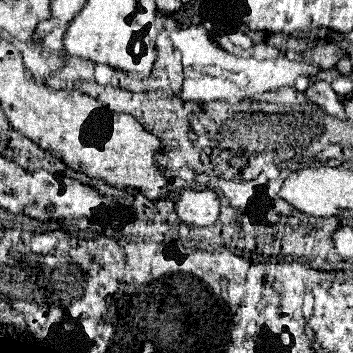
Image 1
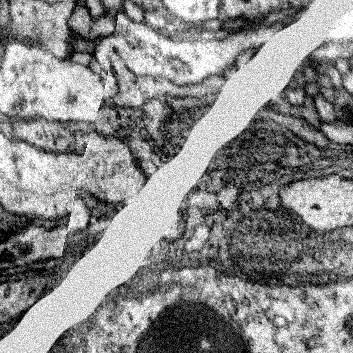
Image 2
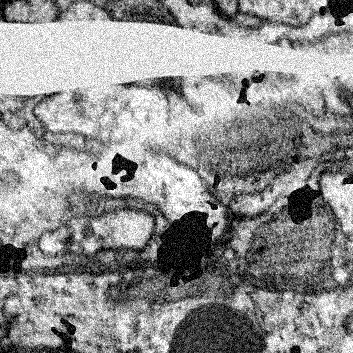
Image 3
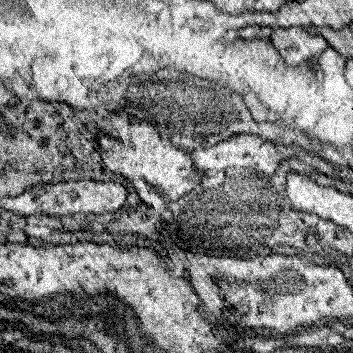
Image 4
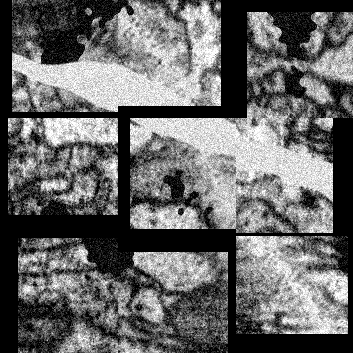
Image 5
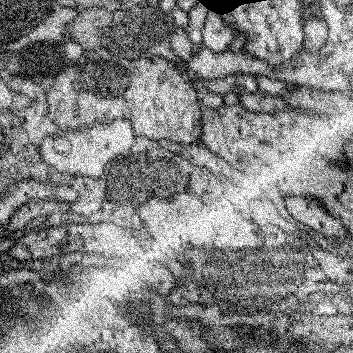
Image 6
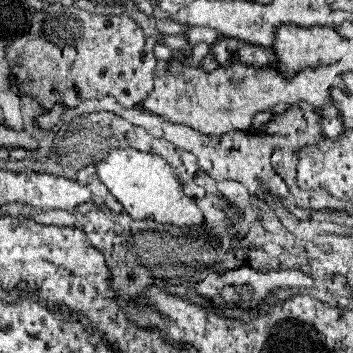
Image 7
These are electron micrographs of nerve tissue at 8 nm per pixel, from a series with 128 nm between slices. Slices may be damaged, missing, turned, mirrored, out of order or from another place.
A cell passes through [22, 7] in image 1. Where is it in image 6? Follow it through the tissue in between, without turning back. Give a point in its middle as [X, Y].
[160, 100]

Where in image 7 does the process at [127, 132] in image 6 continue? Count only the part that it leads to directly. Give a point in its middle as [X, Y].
[46, 122]

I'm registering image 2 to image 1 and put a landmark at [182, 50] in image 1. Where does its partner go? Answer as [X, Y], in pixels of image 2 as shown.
[118, 53]

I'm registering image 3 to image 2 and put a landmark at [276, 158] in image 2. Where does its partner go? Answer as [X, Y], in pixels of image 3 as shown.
[305, 148]

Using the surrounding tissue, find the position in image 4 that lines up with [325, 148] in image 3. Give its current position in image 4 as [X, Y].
[280, 126]

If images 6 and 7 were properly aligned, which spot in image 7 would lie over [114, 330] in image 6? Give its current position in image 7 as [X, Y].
[45, 301]

